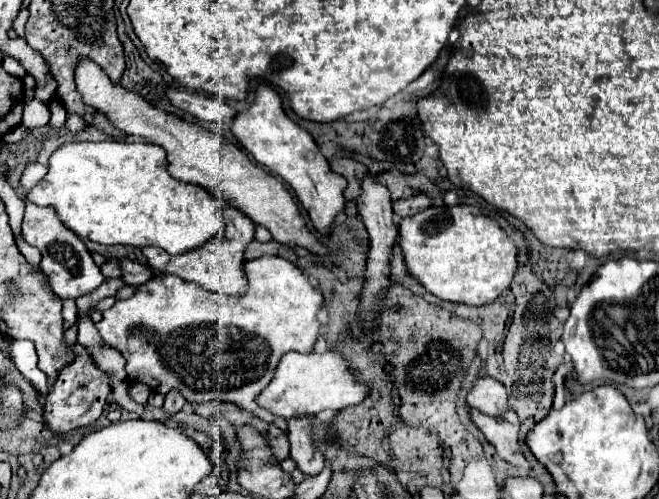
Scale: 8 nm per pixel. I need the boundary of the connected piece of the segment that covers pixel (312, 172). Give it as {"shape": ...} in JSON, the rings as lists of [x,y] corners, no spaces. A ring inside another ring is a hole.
{"shape":[[[257,85],[255,101],[251,103],[245,115],[233,117],[231,131],[237,137],[237,141],[243,145],[243,149],[249,151],[259,165],[279,175],[297,193],[315,229],[321,235],[327,235],[335,215],[341,213],[345,207],[343,189],[347,181],[329,169],[329,161],[323,157],[313,137],[283,113],[281,97],[277,95],[277,91],[271,89],[269,85]]]}

